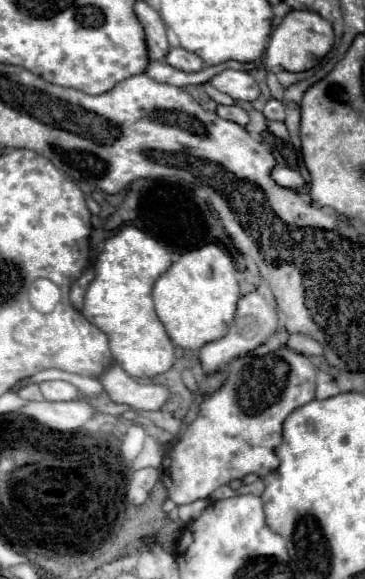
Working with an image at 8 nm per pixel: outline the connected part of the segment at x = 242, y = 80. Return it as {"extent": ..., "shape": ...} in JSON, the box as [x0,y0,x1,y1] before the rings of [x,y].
{"extent":[209,69,259,101],"shape":[[[223,69],[221,73],[217,73],[215,77],[209,79],[209,83],[213,87],[217,87],[219,91],[227,93],[233,99],[241,99],[241,101],[253,101],[259,97],[259,87],[255,83],[255,79],[245,73],[245,71],[237,71],[237,69]]]}

